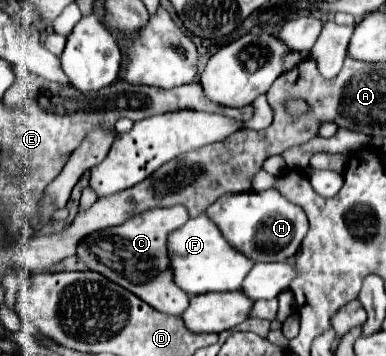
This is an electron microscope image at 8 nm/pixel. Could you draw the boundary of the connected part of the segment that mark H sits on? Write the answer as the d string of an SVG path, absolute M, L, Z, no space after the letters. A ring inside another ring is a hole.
M277 190L223 194L223 198L217 198L205 214L213 220L223 238L253 262L285 262L293 258L309 228L303 210L287 202Z

